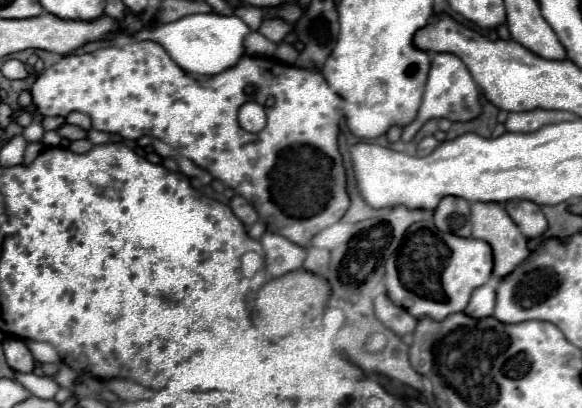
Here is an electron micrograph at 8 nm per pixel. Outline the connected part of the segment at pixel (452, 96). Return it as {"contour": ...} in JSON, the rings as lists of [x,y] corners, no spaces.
{"contour":[[[431,52],[431,70],[429,70],[429,78],[427,78],[427,86],[425,86],[425,94],[423,94],[423,102],[419,108],[419,114],[415,118],[413,124],[403,128],[403,142],[413,140],[413,136],[417,134],[417,130],[431,118],[447,118],[447,120],[473,120],[477,118],[481,112],[479,106],[479,88],[473,82],[469,70],[465,68],[465,64],[455,56],[455,54],[447,54],[447,52]]]}

